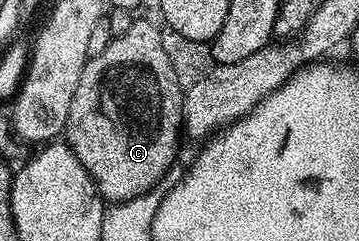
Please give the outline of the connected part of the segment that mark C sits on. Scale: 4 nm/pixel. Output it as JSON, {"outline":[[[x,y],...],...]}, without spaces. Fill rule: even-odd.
{"outline":[[[135,17],[128,32],[113,35],[104,52],[87,58],[84,72],[80,72],[80,84],[76,84],[76,96],[72,96],[72,108],[68,112],[64,141],[72,148],[76,160],[84,164],[88,176],[92,176],[99,194],[110,204],[127,202],[141,194],[151,193],[154,185],[169,172],[178,154],[178,141],[184,138],[184,87],[178,82],[172,62],[164,52],[161,43],[163,31],[155,22]]]}

